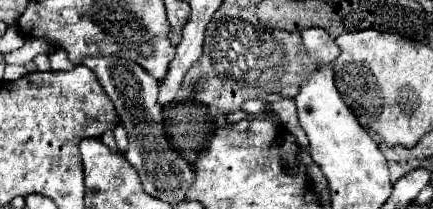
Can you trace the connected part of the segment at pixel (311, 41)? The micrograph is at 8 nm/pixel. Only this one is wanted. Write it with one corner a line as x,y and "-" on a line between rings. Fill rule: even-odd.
309,28
301,32
301,38
313,64
331,64
339,56
335,40
321,28

